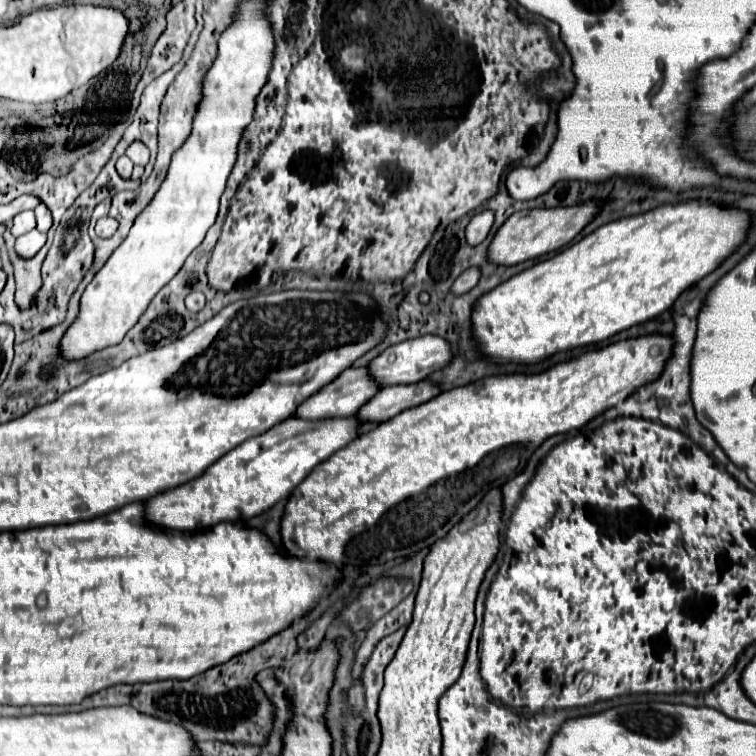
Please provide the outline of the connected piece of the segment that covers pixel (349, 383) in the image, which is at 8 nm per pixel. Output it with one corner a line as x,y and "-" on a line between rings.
368,367
346,369
336,381
306,399
296,417
346,417
354,415
364,403
368,403
378,391
380,383
370,375

